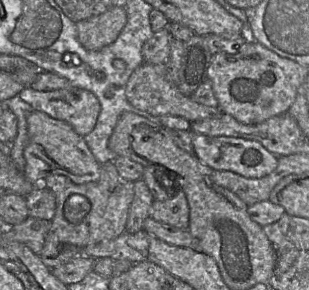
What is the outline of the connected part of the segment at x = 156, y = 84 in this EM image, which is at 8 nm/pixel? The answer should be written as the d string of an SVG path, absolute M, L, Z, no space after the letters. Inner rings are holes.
M143 63L137 67L126 84L126 98L135 108L149 113L151 118L173 115L193 122L217 117L223 113L219 106L205 106L195 102L190 96L183 95L174 83L166 79L166 63Z

